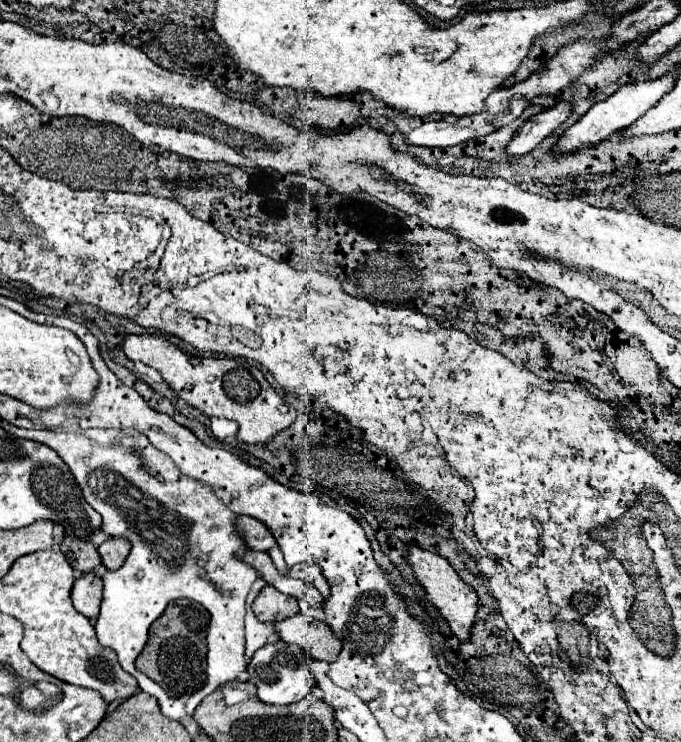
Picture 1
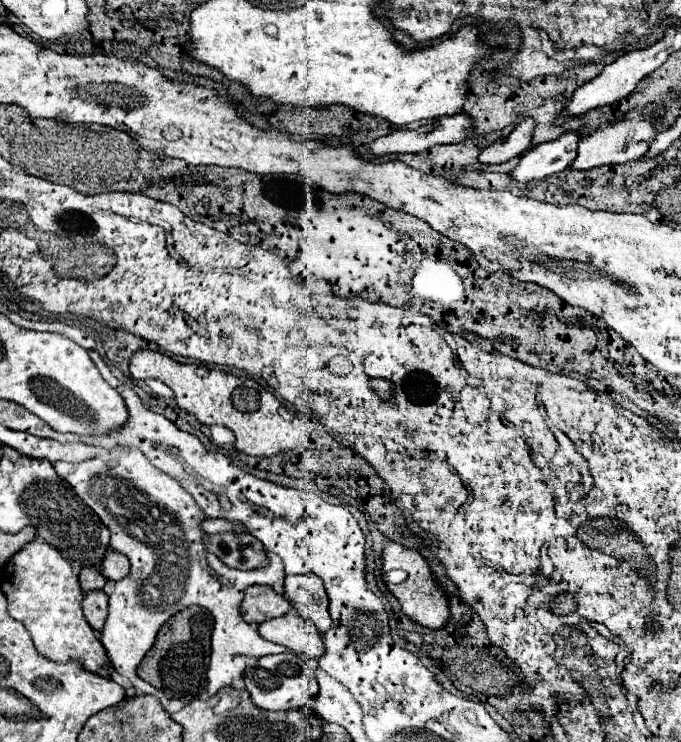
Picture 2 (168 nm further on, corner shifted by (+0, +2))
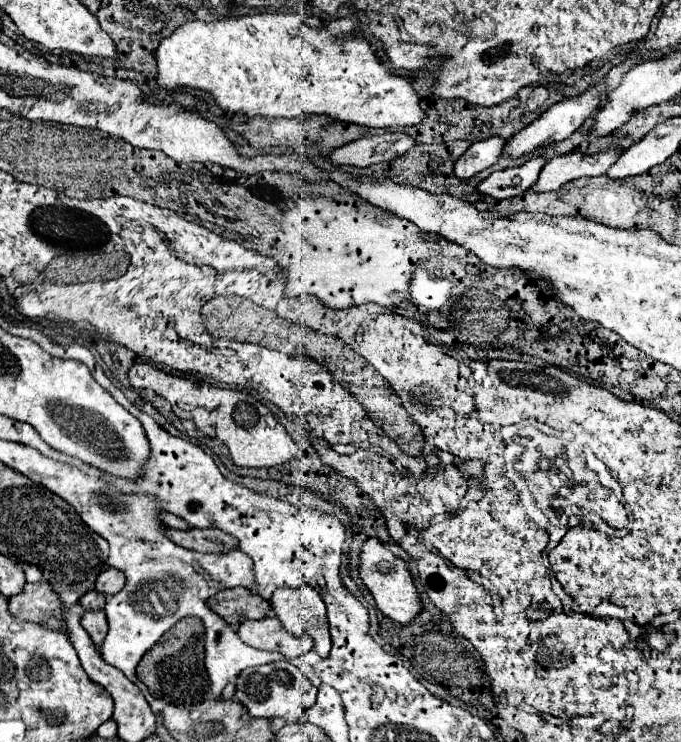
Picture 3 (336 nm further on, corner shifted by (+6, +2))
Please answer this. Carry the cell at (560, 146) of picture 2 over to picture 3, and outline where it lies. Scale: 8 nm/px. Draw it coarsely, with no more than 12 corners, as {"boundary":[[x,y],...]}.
{"boundary":[[536,157],[520,167],[492,173],[476,191],[510,199],[530,189],[546,163]]}

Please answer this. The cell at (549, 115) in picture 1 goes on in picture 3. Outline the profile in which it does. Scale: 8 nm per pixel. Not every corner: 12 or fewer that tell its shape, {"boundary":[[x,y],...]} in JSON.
{"boundary":[[500,137],[472,143],[454,163],[454,175],[470,179],[500,159]]}

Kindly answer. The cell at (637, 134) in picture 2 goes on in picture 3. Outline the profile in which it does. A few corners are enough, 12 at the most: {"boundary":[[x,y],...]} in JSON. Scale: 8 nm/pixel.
{"boundary":[[572,151],[544,163],[534,193],[608,171],[622,151]]}

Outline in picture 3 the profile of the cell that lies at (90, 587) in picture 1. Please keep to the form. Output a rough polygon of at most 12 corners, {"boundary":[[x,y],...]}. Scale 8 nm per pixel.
{"boundary":[[86,611],[82,627],[100,649],[108,633],[104,611]]}

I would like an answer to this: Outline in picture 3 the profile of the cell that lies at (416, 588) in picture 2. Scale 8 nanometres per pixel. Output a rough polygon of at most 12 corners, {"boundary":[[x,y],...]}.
{"boundary":[[376,537],[360,549],[358,575],[376,607],[410,623],[420,599],[408,565]]}

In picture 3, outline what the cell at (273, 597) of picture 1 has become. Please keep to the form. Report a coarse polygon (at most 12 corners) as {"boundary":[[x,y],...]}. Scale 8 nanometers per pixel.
{"boundary":[[244,587],[208,599],[208,607],[230,627],[264,619],[266,599]]}

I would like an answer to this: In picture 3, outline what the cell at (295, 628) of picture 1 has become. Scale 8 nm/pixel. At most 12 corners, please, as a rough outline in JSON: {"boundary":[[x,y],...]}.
{"boundary":[[276,617],[244,621],[238,637],[286,659],[312,649],[310,637],[284,631]]}

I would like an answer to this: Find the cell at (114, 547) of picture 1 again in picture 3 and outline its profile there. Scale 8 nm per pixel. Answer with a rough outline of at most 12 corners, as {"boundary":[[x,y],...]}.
{"boundary":[[106,569],[96,579],[96,591],[114,595],[124,587],[124,573]]}

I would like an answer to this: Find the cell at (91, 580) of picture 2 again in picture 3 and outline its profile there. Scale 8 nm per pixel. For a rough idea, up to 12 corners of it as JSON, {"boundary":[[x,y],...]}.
{"boundary":[[90,591],[80,599],[88,611],[102,611],[106,605],[102,593]]}

